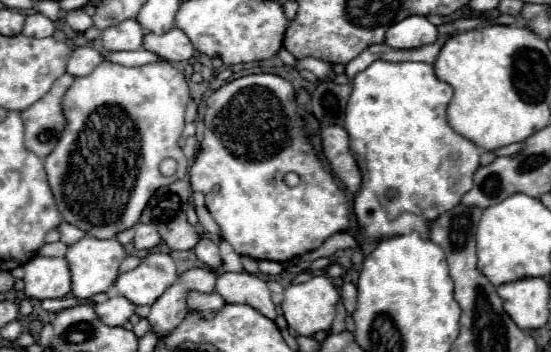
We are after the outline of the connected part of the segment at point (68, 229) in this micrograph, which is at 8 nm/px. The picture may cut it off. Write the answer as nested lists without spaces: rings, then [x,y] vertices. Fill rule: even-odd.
[[[68,222],[58,224],[58,226],[56,226],[56,230],[60,232],[60,242],[64,242],[66,246],[70,246],[70,244],[78,242],[80,238],[84,238],[84,232],[82,232],[80,228],[76,228],[76,226],[72,226],[72,224],[68,224]]]

